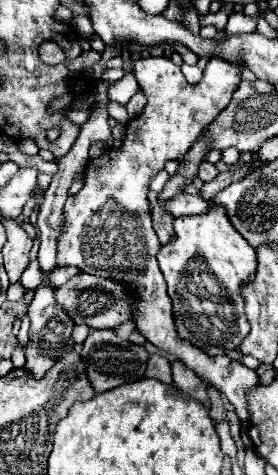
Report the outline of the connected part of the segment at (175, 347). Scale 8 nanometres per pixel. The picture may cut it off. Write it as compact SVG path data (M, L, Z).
M146 56L146 58L138 58L134 62L134 74L140 89L144 90L144 94L148 98L148 104L142 110L142 114L132 118L132 122L128 124L124 146L120 150L106 150L100 158L90 160L86 170L84 170L82 190L74 196L68 196L63 210L64 232L62 232L62 242L58 244L56 266L58 268L76 266L80 272L86 272L86 274L108 276L112 280L124 280L124 284L128 284L128 294L134 296L134 304L136 304L136 320L132 320L136 324L136 330L142 332L160 350L174 354L180 362L184 362L190 370L194 370L204 382L212 384L222 394L226 394L226 398L234 404L238 418L244 424L248 424L246 392L248 392L248 388L258 384L258 374L254 370L248 370L244 364L240 364L238 360L232 360L228 356L222 356L220 362L216 362L214 358L206 356L198 348L180 340L176 326L174 326L174 320L172 320L172 302L166 294L166 282L164 282L164 276L162 276L158 262L156 262L156 252L162 248L162 244L160 244L160 240L158 240L158 236L152 228L152 220L148 220L150 202L148 202L148 196L146 196L148 194L148 182L152 180L152 176L156 176L156 172L162 170L168 160L182 160L184 154L188 152L188 148L204 132L204 128L208 124L212 124L212 120L216 120L216 116L230 104L232 94L242 80L242 72L240 72L238 64L232 64L228 60L220 60L220 56L214 56L208 62L208 66L204 68L204 78L200 80L200 84L190 86L186 82L184 74L180 72L180 66L176 66L168 56L158 56L158 58Z

